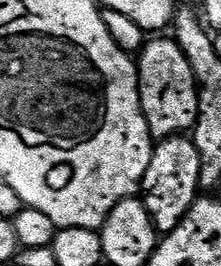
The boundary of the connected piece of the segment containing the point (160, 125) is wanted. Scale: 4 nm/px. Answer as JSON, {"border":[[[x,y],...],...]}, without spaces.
{"border":[[[152,37],[138,55],[140,72],[140,104],[146,117],[153,140],[173,139],[176,135],[191,132],[200,112],[200,86],[196,84],[194,69],[186,61],[186,53],[177,45],[175,38]]]}

